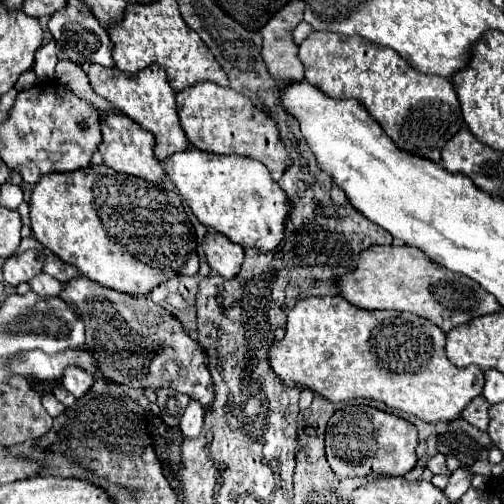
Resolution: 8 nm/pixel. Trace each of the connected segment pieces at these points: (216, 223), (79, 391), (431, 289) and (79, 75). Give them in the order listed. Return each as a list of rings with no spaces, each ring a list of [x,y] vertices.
[[[191,148],[167,158],[165,166],[167,176],[179,188],[203,226],[225,234],[231,242],[237,242],[243,248],[271,252],[281,244],[285,222],[291,212],[291,200],[259,160],[245,156],[219,156]]]
[[[71,366],[71,370],[67,370],[67,374],[65,374],[65,378],[63,378],[63,386],[75,396],[75,398],[81,398],[91,386],[93,386],[93,382],[95,382],[95,378],[89,374],[85,374],[83,370],[79,370],[79,368],[73,368]]]
[[[373,246],[365,250],[359,258],[357,270],[339,280],[339,290],[359,308],[411,312],[431,320],[445,332],[501,308],[497,298],[487,294],[477,282],[431,262],[425,252],[413,246]]]
[[[61,60],[55,68],[55,80],[59,84],[63,84],[67,90],[71,88],[71,92],[77,98],[85,98],[85,102],[91,102],[99,108],[113,108],[105,98],[101,98],[89,84],[85,70],[79,64],[73,64],[69,60]]]

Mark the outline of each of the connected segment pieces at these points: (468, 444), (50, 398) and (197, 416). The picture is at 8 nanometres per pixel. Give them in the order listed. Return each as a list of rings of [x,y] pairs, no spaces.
[[[455,418],[449,422],[447,430],[439,434],[437,450],[445,456],[457,456],[463,464],[473,464],[475,460],[487,458],[489,444],[491,438],[487,436],[487,432],[473,428],[463,418]]]
[[[45,394],[43,396],[43,406],[45,406],[45,410],[55,418],[55,416],[59,416],[59,414],[63,414],[63,410],[65,410],[65,406],[53,396],[53,394]]]
[[[191,400],[189,406],[187,406],[187,410],[185,410],[185,414],[183,414],[183,418],[181,418],[181,424],[179,424],[183,436],[187,436],[187,438],[197,438],[197,436],[201,434],[203,414],[205,414],[203,408],[201,408],[195,400]]]

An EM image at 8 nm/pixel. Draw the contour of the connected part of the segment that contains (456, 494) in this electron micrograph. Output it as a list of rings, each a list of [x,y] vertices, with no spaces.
[[[461,466],[459,470],[455,470],[455,472],[451,474],[451,478],[449,478],[449,484],[443,488],[445,498],[447,498],[449,502],[457,502],[457,500],[469,490],[471,478],[473,478],[473,474],[471,474],[465,466]]]

